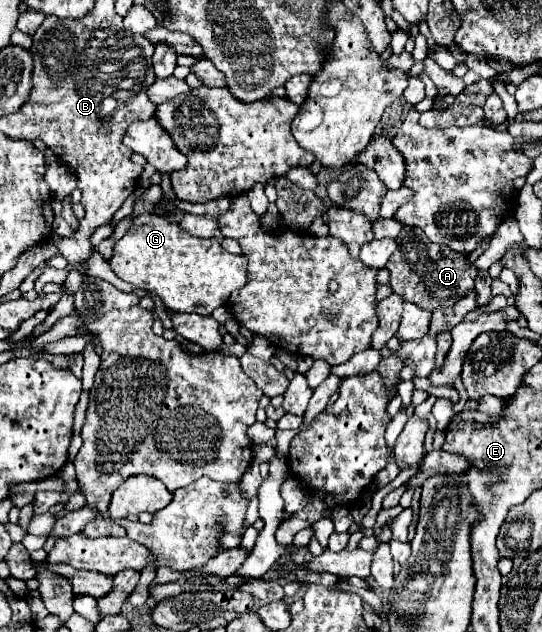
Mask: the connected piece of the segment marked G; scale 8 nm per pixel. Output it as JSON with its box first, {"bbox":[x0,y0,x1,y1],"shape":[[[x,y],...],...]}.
{"bbox":[109,213,247,315],"shape":[[[149,213],[139,215],[115,243],[109,265],[119,279],[159,295],[165,307],[177,313],[211,315],[215,307],[225,305],[229,295],[247,281],[243,255],[231,255],[217,239],[197,239],[179,223]]]}

